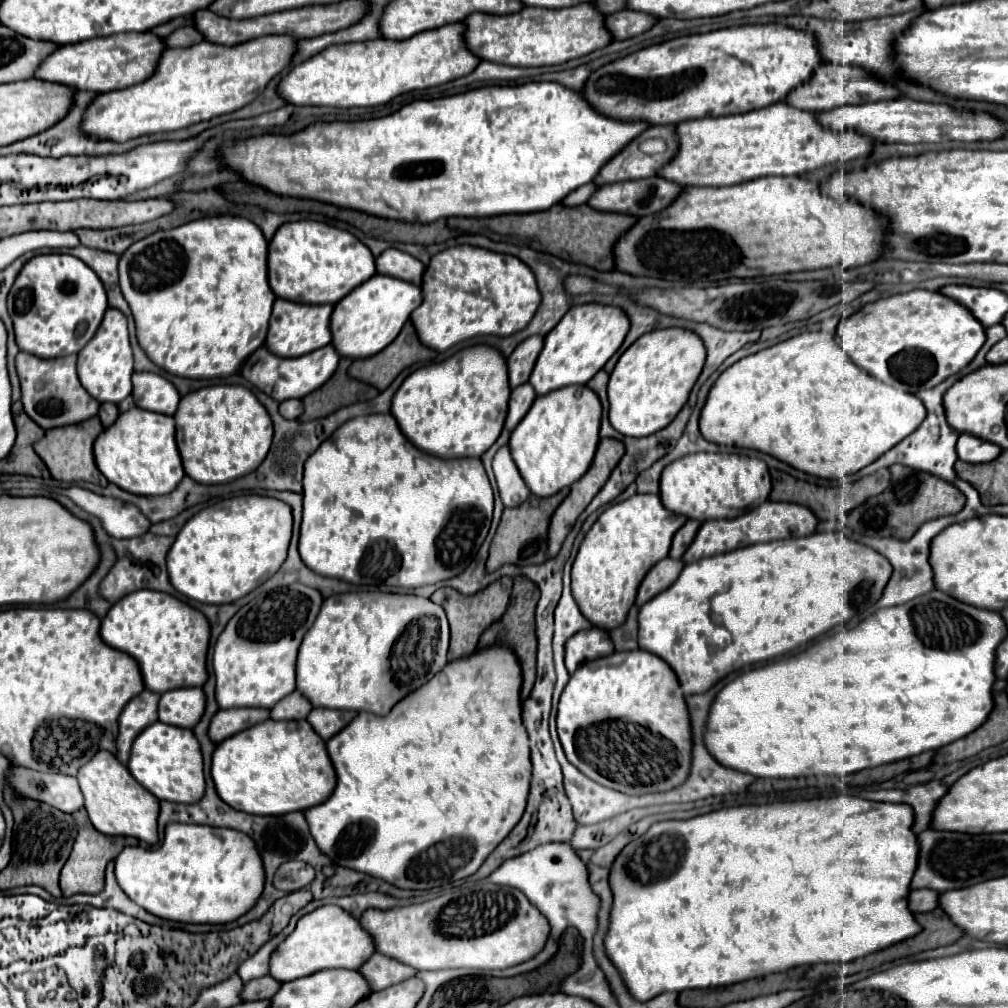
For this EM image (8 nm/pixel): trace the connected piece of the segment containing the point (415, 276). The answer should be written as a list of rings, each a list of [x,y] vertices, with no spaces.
[[[389,248],[375,260],[375,264],[377,264],[379,274],[387,274],[387,276],[407,280],[411,284],[421,286],[425,266],[421,264],[421,260],[417,260],[415,256],[411,256],[403,250]]]

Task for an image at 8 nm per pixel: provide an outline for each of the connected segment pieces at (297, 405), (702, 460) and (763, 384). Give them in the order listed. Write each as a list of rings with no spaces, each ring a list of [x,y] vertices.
[[[285,400],[279,406],[279,412],[287,418],[287,420],[295,420],[303,414],[303,402],[301,400]]]
[[[697,452],[671,462],[661,474],[659,496],[667,510],[699,522],[715,518],[737,518],[763,504],[771,492],[771,476],[761,458],[743,454]]]
[[[805,332],[729,366],[717,378],[707,396],[699,428],[705,440],[715,444],[755,448],[807,474],[819,478],[843,478],[877,460],[889,448],[915,432],[923,420],[925,406],[915,394],[891,388],[863,372],[853,360],[849,360],[833,334]]]

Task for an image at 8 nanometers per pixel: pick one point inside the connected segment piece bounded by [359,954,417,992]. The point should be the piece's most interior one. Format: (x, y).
(380, 972)

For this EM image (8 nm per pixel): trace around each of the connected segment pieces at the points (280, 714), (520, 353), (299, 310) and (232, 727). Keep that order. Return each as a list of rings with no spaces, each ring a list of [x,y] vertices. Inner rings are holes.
[[[291,692],[271,708],[273,720],[303,720],[311,712],[311,702],[301,692]]]
[[[531,336],[513,350],[513,354],[507,358],[511,388],[517,388],[519,384],[525,384],[529,380],[541,348],[543,348],[543,336]]]
[[[277,298],[273,304],[273,316],[269,322],[265,346],[275,356],[283,356],[283,358],[297,358],[327,346],[331,342],[331,330],[329,330],[331,312],[333,312],[331,304],[299,304],[299,302]]]
[[[229,708],[229,710],[219,710],[209,724],[209,738],[219,744],[225,738],[251,728],[263,720],[269,718],[269,710],[265,708]]]

